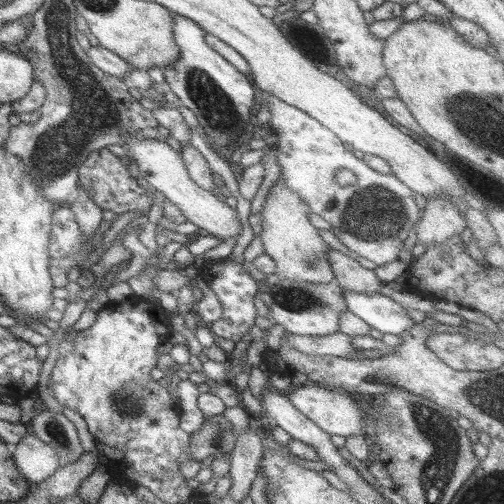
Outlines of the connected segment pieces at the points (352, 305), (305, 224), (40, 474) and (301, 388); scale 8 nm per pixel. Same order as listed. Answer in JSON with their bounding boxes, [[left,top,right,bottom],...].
[[343,291,414,336],[262,180,335,284],[13,432,59,486],[287,383,363,437]]

